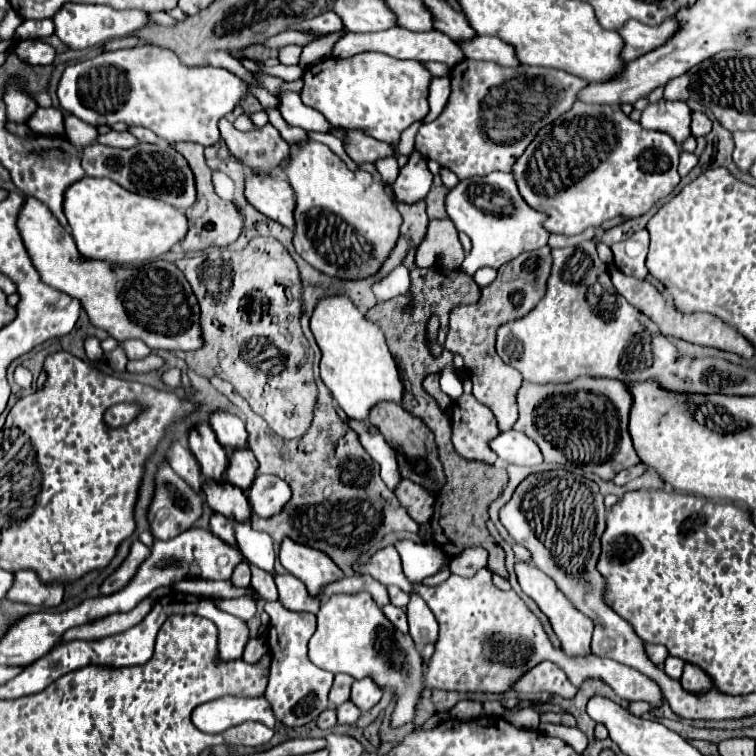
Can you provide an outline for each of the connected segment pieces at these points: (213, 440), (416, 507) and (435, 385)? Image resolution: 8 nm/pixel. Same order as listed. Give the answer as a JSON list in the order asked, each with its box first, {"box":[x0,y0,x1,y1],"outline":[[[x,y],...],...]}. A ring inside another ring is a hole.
[{"box":[189,423,229,483],"outline":[[[205,423],[199,425],[197,429],[193,429],[189,433],[189,447],[191,447],[193,455],[197,457],[197,461],[201,465],[201,473],[205,475],[205,479],[215,481],[215,483],[223,483],[229,455],[219,445],[213,429]]]},{"box":[397,479,433,523],"outline":[[[403,479],[397,487],[397,499],[401,501],[401,505],[407,509],[407,513],[419,523],[427,523],[433,515],[433,497],[421,487],[421,485],[415,485],[407,479]]]},{"box":[423,373,451,411],"outline":[[[433,373],[431,378],[428,375],[423,381],[423,387],[439,403],[441,409],[445,411],[451,405],[451,399],[439,389],[439,377],[441,377],[441,373]],[[445,397],[447,397],[447,401],[443,400]]]}]

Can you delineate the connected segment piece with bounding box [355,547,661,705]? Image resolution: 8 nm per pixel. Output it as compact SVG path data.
M385 547L381 551L377 551L371 561L367 565L355 565L357 573L367 573L373 575L375 579L379 579L383 585L397 585L403 591L411 593L419 593L425 603L429 605L429 609L433 611L433 615L437 617L439 623L439 641L435 643L435 653L431 657L431 665L425 673L425 685L429 689L437 687L437 689L445 689L445 691L487 691L487 693L503 693L511 689L511 683L521 677L525 671L529 671L531 667L535 667L537 663L541 663L543 659L553 661L555 665L559 665L565 675L569 677L569 681L579 687L585 679L589 677L599 677L603 679L607 685L613 687L613 691L627 701L651 701L655 705L659 705L661 699L661 689L655 681L651 681L647 675L639 673L637 669L631 669L623 663L617 663L613 659L607 657L595 657L595 655L587 655L587 657L579 657L579 659L571 659L567 657L563 651L553 649L551 641L547 639L547 633L541 627L541 621L527 609L527 605L521 601L521 597L515 591L501 591L493 585L491 581L491 573L487 569L477 571L475 577L467 579L467 577L459 577L459 575L451 575L443 585L437 587L425 587L425 585L413 585L405 579L403 569L401 569L401 557L397 553L395 547Z

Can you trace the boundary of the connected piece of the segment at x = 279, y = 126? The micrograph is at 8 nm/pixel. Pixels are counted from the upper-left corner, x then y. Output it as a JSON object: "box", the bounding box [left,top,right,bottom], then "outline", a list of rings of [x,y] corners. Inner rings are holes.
{"box":[267,109,309,147],"outline":[[[267,109],[267,113],[269,113],[269,123],[281,133],[281,137],[283,137],[291,147],[299,147],[303,141],[309,141],[307,131],[301,129],[301,127],[289,125],[289,123],[281,117],[281,113],[279,113],[277,109]]]}

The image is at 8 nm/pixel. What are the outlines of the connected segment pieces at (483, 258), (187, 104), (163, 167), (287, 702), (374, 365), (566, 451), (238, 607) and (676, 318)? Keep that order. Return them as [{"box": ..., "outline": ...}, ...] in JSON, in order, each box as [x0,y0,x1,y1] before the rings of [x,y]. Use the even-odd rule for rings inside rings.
[{"box":[445,171,549,275],"outline":[[[495,171],[495,173],[489,173],[485,177],[463,179],[463,181],[459,181],[457,187],[453,187],[449,191],[449,195],[445,199],[445,205],[447,205],[449,219],[455,223],[457,231],[467,233],[469,239],[471,239],[471,243],[473,243],[473,249],[467,253],[467,257],[465,257],[465,261],[461,265],[461,269],[467,271],[467,275],[469,275],[469,269],[483,269],[483,267],[499,269],[501,265],[513,261],[517,255],[547,245],[549,233],[543,227],[543,223],[547,221],[547,215],[535,211],[533,207],[529,207],[525,203],[525,199],[519,195],[515,177],[511,173],[499,173],[499,171]]]},{"box":[57,45,251,147],"outline":[[[137,45],[131,49],[103,51],[93,59],[67,67],[59,81],[57,95],[65,111],[91,125],[115,125],[123,121],[127,125],[147,127],[167,143],[191,141],[209,147],[221,141],[217,127],[219,119],[231,113],[247,95],[251,95],[251,83],[221,67],[185,65],[171,49],[157,45]]]},{"box":[81,143,197,211],"outline":[[[93,143],[83,149],[81,165],[89,177],[113,179],[117,185],[121,185],[127,191],[161,199],[183,211],[191,207],[197,197],[195,177],[187,159],[183,159],[179,151],[173,151],[173,147],[165,143],[155,143],[155,145],[139,143],[131,149],[113,149],[103,143]]]},{"box":[265,599,335,727],"outline":[[[279,599],[267,601],[265,611],[271,617],[267,633],[267,645],[271,653],[271,675],[265,697],[271,703],[271,709],[281,723],[289,727],[305,725],[317,719],[319,713],[329,707],[327,695],[331,691],[331,683],[335,677],[315,667],[307,655],[307,643],[315,631],[315,615],[307,611],[291,611]]]},{"box":[311,295,403,421],"outline":[[[343,295],[331,299],[325,297],[313,311],[311,331],[323,353],[321,379],[349,419],[367,421],[367,411],[371,411],[375,403],[403,401],[403,383],[399,381],[397,365],[387,349],[381,329],[367,321],[351,299]]]},{"box":[513,377,639,481],"outline":[[[579,377],[565,385],[523,383],[517,403],[521,417],[513,429],[523,431],[539,445],[545,463],[555,463],[567,471],[581,471],[583,475],[593,473],[603,481],[613,481],[621,469],[639,463],[629,435],[633,399],[629,387],[623,387],[621,381]]]},{"box":[217,595,257,621],"outline":[[[241,595],[241,597],[235,597],[235,599],[219,599],[217,601],[217,607],[243,619],[243,621],[249,621],[253,615],[255,615],[255,609],[257,609],[257,601],[253,599],[253,595]]]},{"box":[611,269,755,359],"outline":[[[611,269],[611,279],[613,279],[613,285],[615,289],[631,303],[635,305],[637,311],[641,311],[643,315],[647,315],[653,323],[657,323],[659,331],[664,336],[673,335],[676,338],[688,341],[693,344],[698,344],[706,347],[714,347],[722,351],[728,351],[742,356],[744,359],[750,359],[755,354],[753,345],[743,337],[739,335],[735,329],[731,329],[729,325],[725,325],[719,317],[711,315],[711,313],[691,313],[691,315],[683,315],[679,311],[675,311],[675,307],[665,301],[661,297],[661,293],[649,285],[647,281],[641,281],[641,279],[635,279],[635,277],[627,277],[623,275],[619,269]]]}]

